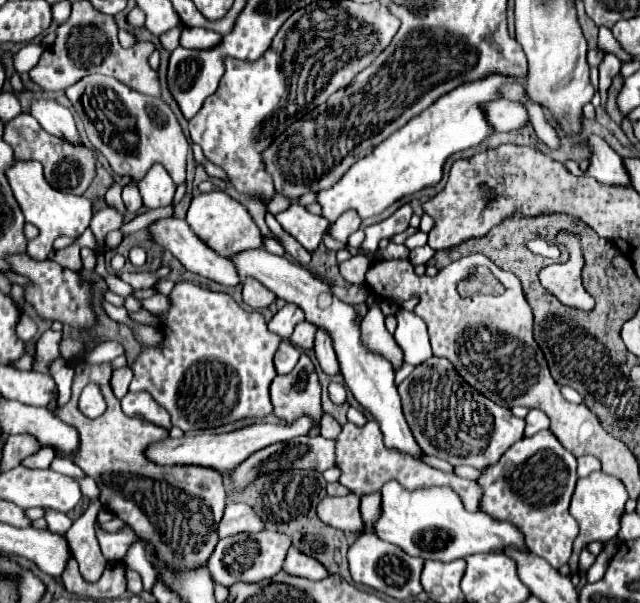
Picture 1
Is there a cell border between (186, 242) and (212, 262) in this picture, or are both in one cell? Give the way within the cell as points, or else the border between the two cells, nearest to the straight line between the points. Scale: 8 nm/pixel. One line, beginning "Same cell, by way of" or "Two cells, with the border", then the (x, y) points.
Same cell, by way of (201, 253)

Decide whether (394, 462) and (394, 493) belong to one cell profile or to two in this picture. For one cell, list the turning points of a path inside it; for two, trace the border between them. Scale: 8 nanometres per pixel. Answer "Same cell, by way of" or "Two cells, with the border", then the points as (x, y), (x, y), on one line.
Two cells, with the border (381, 491), (382, 486), (390, 480), (397, 480), (408, 490), (450, 487), (462, 499), (464, 508), (472, 512)

